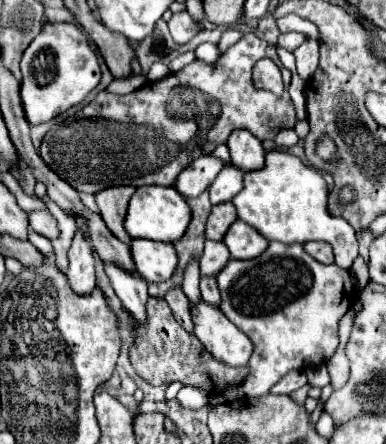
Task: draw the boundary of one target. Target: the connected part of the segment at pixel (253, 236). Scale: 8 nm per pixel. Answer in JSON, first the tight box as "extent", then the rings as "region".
{"extent":[222,220,268,260],"region":[[[236,220],[228,228],[228,232],[226,232],[222,242],[228,246],[232,258],[236,258],[236,260],[240,260],[240,258],[246,258],[246,260],[248,258],[256,258],[268,246],[268,240],[258,230],[254,230],[252,226],[248,226],[242,220]]]}

